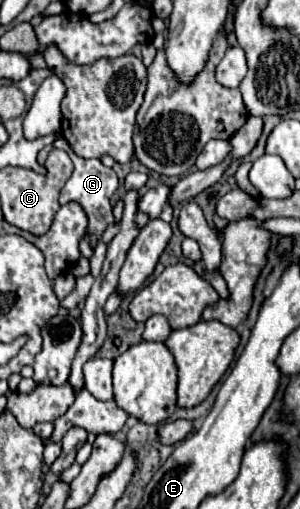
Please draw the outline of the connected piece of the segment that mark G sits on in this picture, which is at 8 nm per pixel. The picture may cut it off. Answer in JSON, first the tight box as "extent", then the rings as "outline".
{"extent":[38,137,120,249],"outline":[[[58,137],[52,145],[46,145],[46,147],[38,153],[38,163],[40,163],[40,165],[46,161],[46,155],[50,153],[52,147],[64,149],[64,151],[70,155],[72,163],[74,163],[74,173],[72,173],[72,177],[66,181],[66,185],[64,185],[64,189],[62,189],[62,193],[60,193],[60,205],[70,203],[70,201],[80,203],[80,207],[84,209],[84,213],[86,213],[86,217],[88,217],[88,233],[86,233],[86,237],[90,239],[90,247],[94,249],[94,247],[96,247],[96,241],[100,239],[100,235],[104,233],[104,229],[114,223],[110,197],[120,185],[119,178],[114,170],[104,166],[100,159],[83,159],[78,157],[78,155],[72,151],[72,147],[66,143],[64,137]]]}

